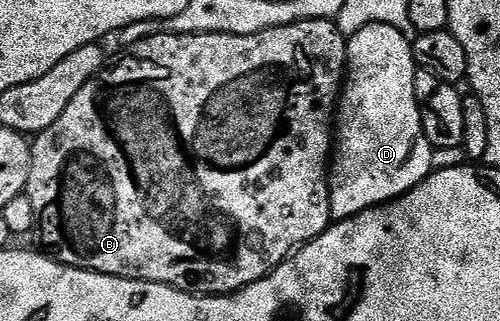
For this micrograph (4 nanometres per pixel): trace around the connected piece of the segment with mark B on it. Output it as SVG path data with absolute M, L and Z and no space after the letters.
M335 20L330 21L299 21L293 25L283 25L267 29L254 35L226 35L225 33L159 33L153 37L144 37L138 43L127 46L116 61L100 70L74 95L70 107L62 111L62 115L50 128L35 134L31 142L32 162L30 163L30 179L26 190L30 203L34 203L36 224L43 252L47 256L69 265L75 269L88 269L92 273L105 273L111 277L125 277L131 281L149 281L159 285L169 285L172 289L180 289L183 293L197 295L227 295L245 289L250 283L262 279L267 273L272 273L284 261L288 260L301 245L308 244L315 237L320 237L333 224L330 211L330 191L328 190L328 175L330 172L330 154L334 149L334 114L338 109L338 98L342 92L346 76L346 62L348 60L348 46L345 37L336 27Z

